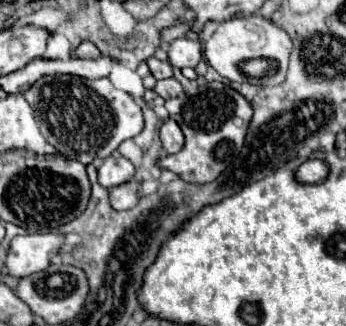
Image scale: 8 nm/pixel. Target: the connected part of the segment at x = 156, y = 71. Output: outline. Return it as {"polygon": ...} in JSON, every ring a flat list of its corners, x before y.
{"polygon":[[148,58,146,60,148,68,150,68,150,74,158,80,158,78,170,78,172,76,172,66,168,62,160,62,158,58]]}

